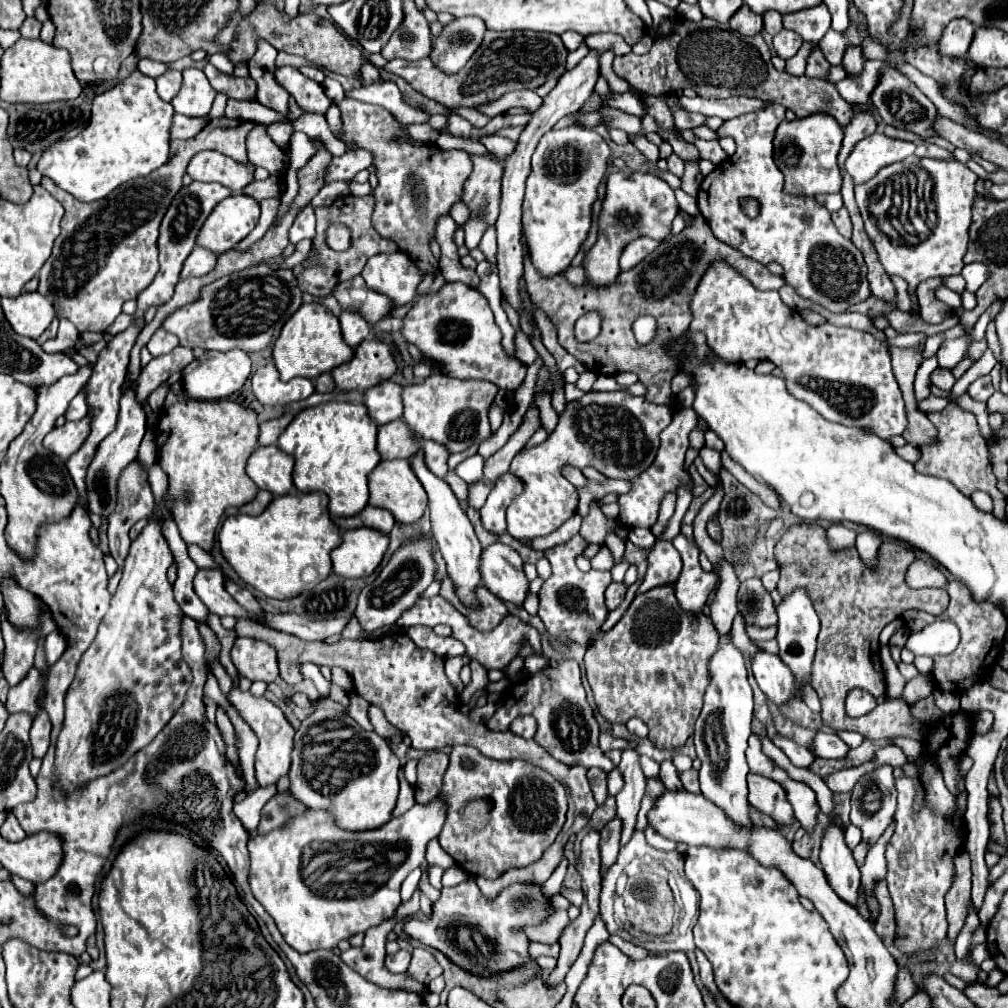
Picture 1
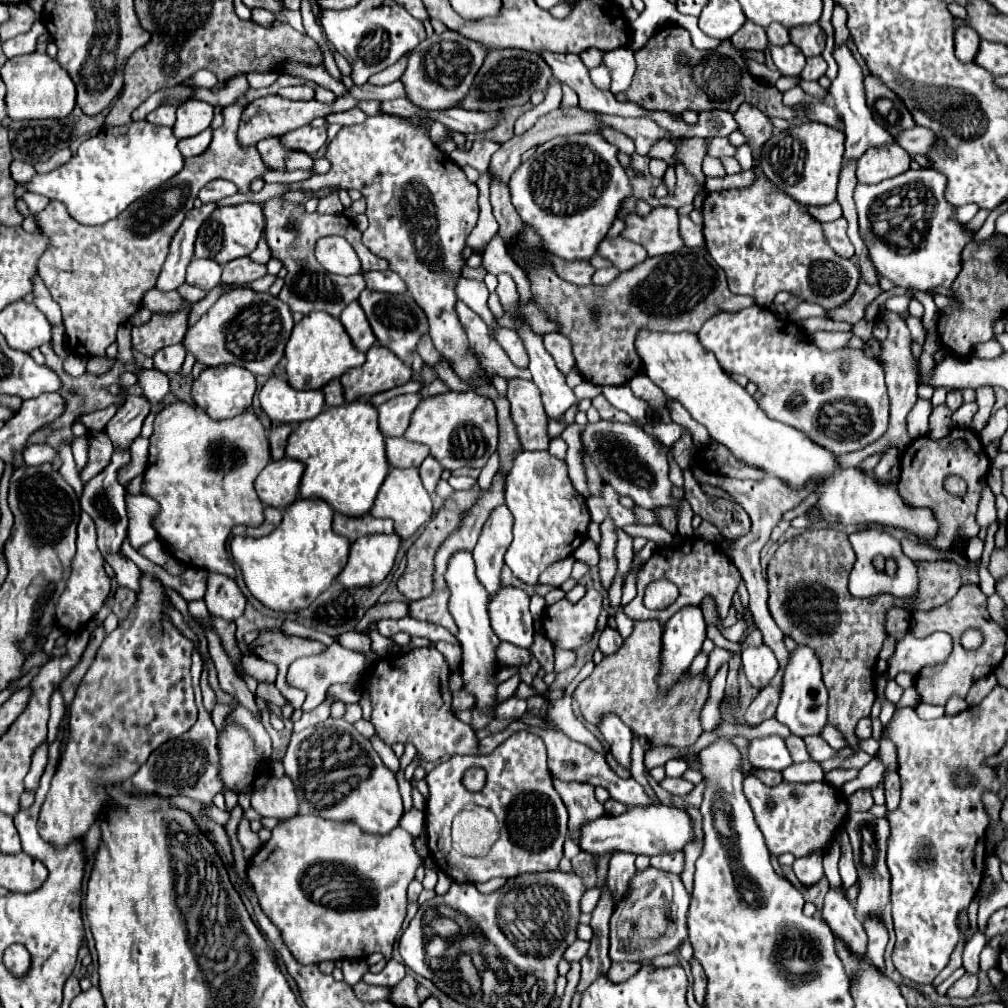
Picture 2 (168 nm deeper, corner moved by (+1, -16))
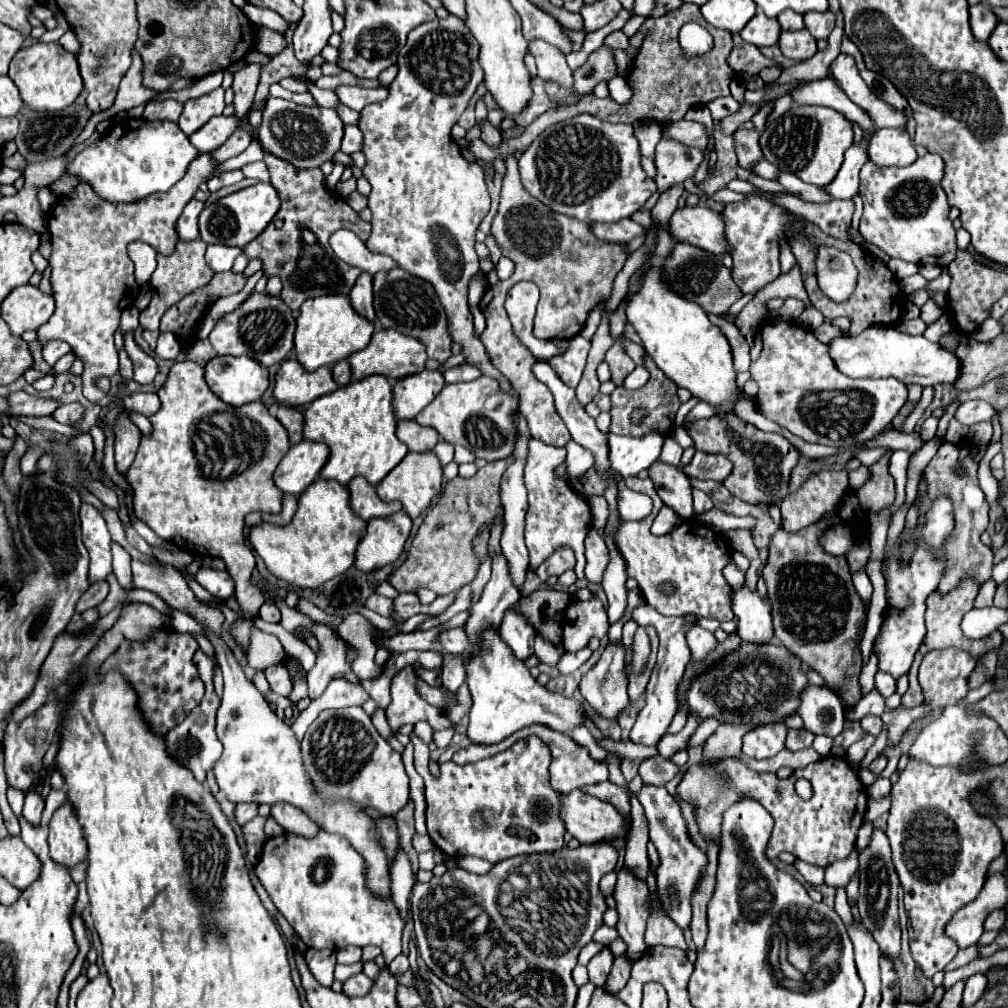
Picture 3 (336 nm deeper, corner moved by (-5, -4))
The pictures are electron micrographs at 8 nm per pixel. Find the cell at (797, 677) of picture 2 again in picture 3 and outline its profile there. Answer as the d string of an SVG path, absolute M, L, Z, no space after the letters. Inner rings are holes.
M809 684L799 694L799 706L795 712L803 718L803 724L813 734L827 734L835 738L845 724L845 710L841 700L829 686Z

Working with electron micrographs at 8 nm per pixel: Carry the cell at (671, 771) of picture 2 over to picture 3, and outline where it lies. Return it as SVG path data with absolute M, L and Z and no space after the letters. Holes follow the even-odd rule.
M691 714L691 716L687 718L685 728L683 728L681 732L677 732L677 734L665 734L665 736L659 740L659 744L657 744L659 754L661 754L663 758L671 758L675 752L685 750L689 738L691 738L691 734L697 730L697 726L699 726L699 720L695 718L695 714Z

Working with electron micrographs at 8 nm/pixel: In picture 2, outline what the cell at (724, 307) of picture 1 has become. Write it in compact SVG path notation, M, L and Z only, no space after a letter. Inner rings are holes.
M759 306L745 308L735 314L719 312L703 324L697 336L707 350L715 352L725 372L747 376L749 382L757 386L757 390L763 394L761 410L769 418L785 422L805 432L809 440L821 444L823 448L829 448L829 452L833 454L861 450L867 444L875 442L879 436L883 436L889 426L889 396L885 388L883 370L875 360L867 358L861 350L841 348L835 352L823 352L801 332L801 328L795 322L777 318L767 308L759 308ZM843 358L853 360L849 374L841 372Z

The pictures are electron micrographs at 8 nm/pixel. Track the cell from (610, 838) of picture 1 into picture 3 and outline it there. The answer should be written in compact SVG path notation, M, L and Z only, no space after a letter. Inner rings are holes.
M605 946L597 956L591 958L591 962L587 964L587 970L589 970L589 980L595 984L595 986L605 986L605 980L607 980L607 972L611 970L611 964L613 964L613 954L609 950L609 946Z

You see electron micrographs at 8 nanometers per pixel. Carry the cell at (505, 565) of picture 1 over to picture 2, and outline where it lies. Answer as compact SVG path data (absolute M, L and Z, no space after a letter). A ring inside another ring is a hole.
M501 588L489 602L489 616L499 640L527 650L531 648L535 630L529 612L529 596L521 588Z

